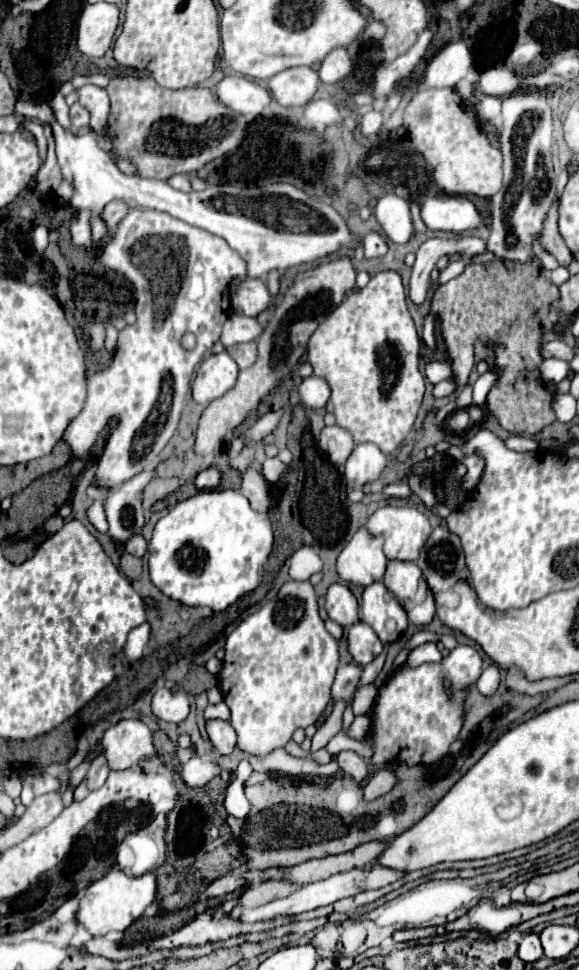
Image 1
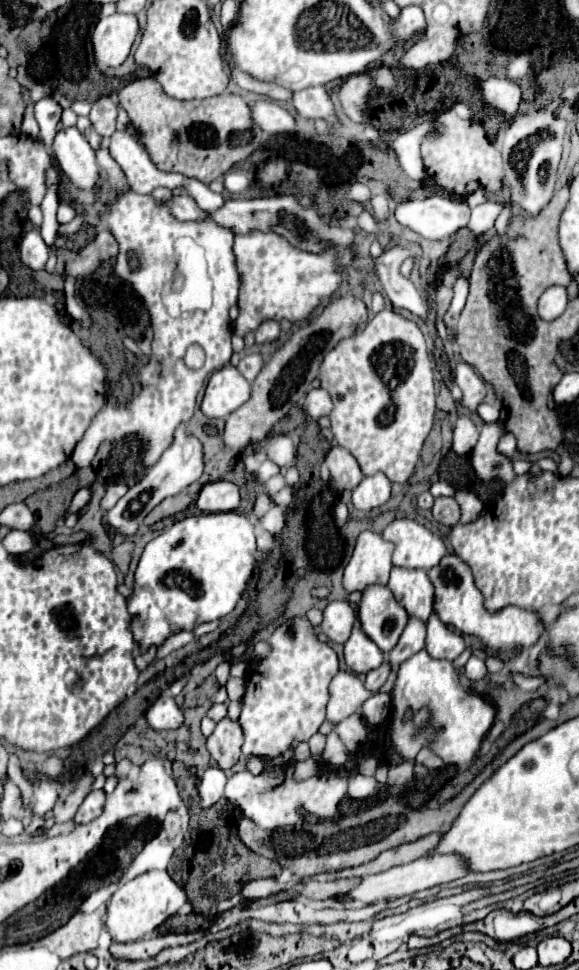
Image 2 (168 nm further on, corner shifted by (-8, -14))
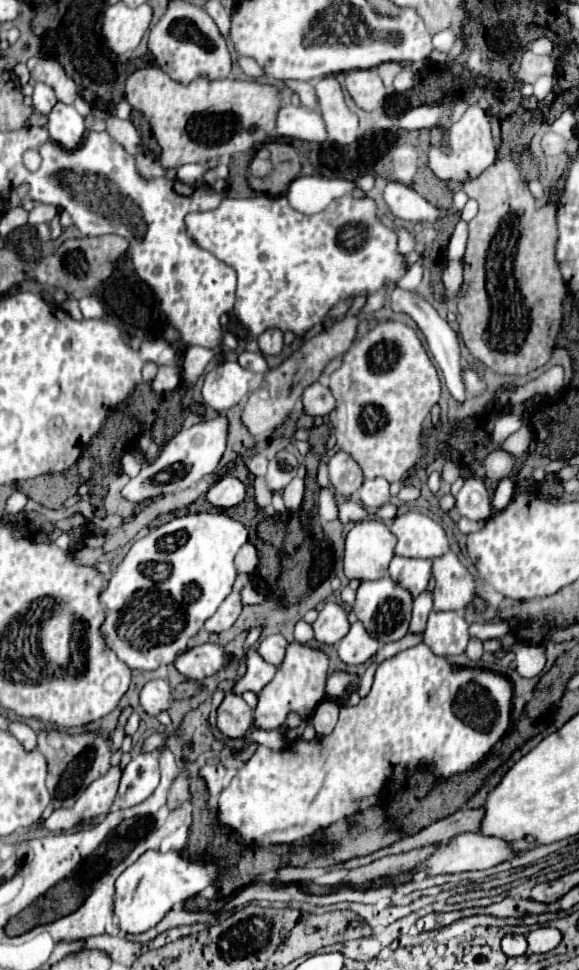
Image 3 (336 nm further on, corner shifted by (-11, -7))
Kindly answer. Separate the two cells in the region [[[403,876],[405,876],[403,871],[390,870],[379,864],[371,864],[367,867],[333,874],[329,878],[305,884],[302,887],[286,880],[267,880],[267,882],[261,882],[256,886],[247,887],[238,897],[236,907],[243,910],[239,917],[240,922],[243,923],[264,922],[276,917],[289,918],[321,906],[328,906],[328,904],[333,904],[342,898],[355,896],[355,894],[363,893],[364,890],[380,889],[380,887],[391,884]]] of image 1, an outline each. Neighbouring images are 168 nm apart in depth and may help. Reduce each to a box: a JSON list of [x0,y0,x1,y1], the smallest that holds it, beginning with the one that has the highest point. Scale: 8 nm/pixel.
[[239,864,405,923],[236,880,299,910]]

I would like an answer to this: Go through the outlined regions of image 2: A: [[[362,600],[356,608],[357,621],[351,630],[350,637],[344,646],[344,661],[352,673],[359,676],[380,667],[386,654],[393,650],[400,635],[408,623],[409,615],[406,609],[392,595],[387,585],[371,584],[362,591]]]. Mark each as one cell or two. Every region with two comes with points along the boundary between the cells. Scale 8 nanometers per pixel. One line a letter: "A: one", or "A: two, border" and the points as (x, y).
A: two, border (358, 620), (361, 631), (385, 654)

